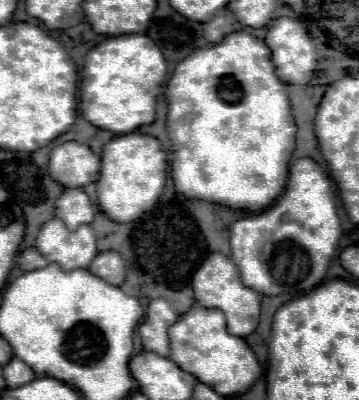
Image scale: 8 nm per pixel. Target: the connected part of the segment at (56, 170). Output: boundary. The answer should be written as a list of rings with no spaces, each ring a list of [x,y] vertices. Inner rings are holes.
[[[65,142],[49,154],[49,176],[65,188],[83,188],[97,180],[101,158],[79,142]]]

